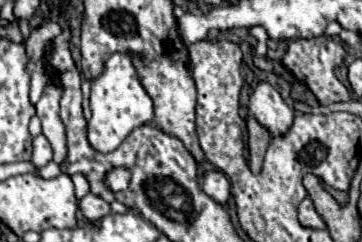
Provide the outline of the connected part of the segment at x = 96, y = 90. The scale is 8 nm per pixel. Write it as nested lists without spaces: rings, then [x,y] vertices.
[[[111,54],[105,62],[103,72],[93,78],[91,82],[91,120],[89,120],[89,144],[103,154],[113,152],[131,130],[149,124],[153,118],[153,108],[149,98],[141,98],[141,92],[145,96],[145,90],[139,90],[139,76],[129,56],[125,54]]]

